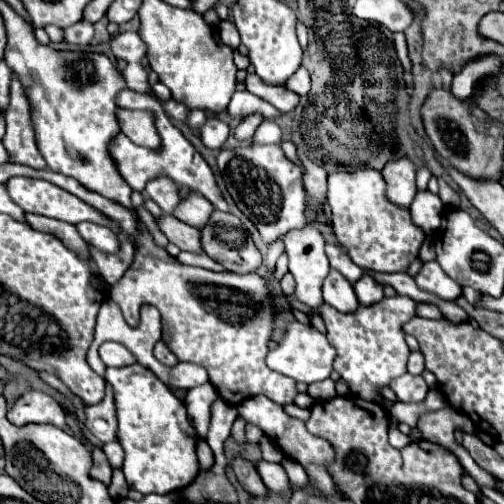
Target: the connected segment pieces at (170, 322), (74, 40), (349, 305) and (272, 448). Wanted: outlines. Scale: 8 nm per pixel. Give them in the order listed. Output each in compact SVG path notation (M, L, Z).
M148 231L136 237L136 245L138 255L134 263L110 291L112 301L120 305L128 325L136 327L140 320L135 320L135 315L144 303L150 303L162 315L162 341L168 349L178 361L202 365L208 371L210 383L226 403L238 405L252 395L266 395L282 405L294 403L298 395L296 381L266 365L274 321L284 309L282 305L288 303L288 297L272 295L270 279L258 273L218 273L184 265L158 247Z
M80 21L64 30L64 41L77 45L88 45L90 39L94 35L94 27L92 23Z
M334 269L326 277L322 285L322 293L324 293L324 303L328 303L340 313L354 313L360 307L352 285Z
M264 437L262 443L260 443L260 447L262 447L262 457L264 457L264 461L270 461L270 463L280 463L280 461L282 461L284 453L276 447L276 443L274 443L270 437Z

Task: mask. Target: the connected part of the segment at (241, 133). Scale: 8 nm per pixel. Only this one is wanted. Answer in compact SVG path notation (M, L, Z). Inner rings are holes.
M252 113L252 115L244 117L244 119L240 121L240 125L234 129L234 137L236 137L238 141L252 139L252 135L254 135L256 127L258 127L262 121L264 121L264 117L262 117L260 113Z

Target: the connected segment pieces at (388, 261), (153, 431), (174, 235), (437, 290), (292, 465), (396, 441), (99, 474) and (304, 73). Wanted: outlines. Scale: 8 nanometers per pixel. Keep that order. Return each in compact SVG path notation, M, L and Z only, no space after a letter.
M360 167L356 171L334 171L328 177L328 203L332 207L334 233L350 259L362 269L382 273L406 273L408 265L418 259L424 231L412 223L410 211L392 205L386 197L382 171Z
M134 363L128 367L106 369L106 381L114 387L118 409L118 441L124 447L124 477L130 489L140 493L170 493L192 483L198 475L196 441L198 435L186 415L184 403L146 367Z
M162 215L162 219L158 219L158 225L168 237L168 241L178 245L182 251L202 253L200 251L200 229L190 227L172 215Z
M422 263L420 273L416 275L416 283L426 293L432 293L444 301L454 301L462 295L462 287L446 273L442 273L438 263Z
M286 459L286 467L284 467L284 471L288 473L288 477L290 477L290 481L292 481L294 487L304 487L304 485L306 485L308 475L306 475L306 471L304 471L304 467L302 467L300 463Z
M392 425L392 427L388 429L388 435L390 435L390 445L396 447L396 449L402 449L402 447L406 447L406 445L410 443L410 437L404 435L404 433L400 433L398 425Z
M92 447L92 457L94 457L94 467L92 467L92 477L100 479L102 483L110 483L112 477L112 467L108 465L108 457L100 447Z
M300 67L288 81L286 81L286 87L296 91L298 95L308 95L310 93L310 75L308 75L308 69L306 67Z

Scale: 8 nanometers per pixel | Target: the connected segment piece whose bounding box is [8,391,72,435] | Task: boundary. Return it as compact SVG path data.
M30 391L24 393L14 407L8 411L8 421L14 425L26 425L26 423L50 423L56 425L72 435L72 431L66 426L66 413L60 403L56 403L50 395L42 391Z

